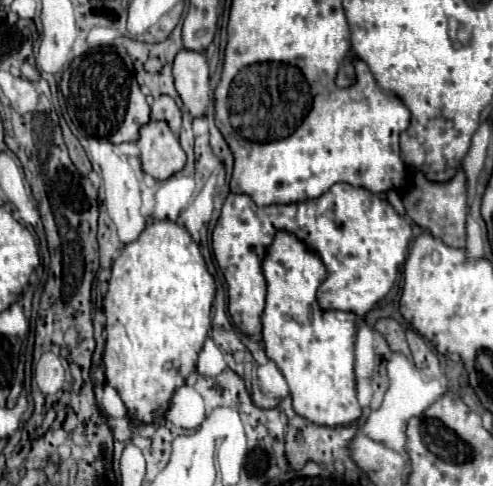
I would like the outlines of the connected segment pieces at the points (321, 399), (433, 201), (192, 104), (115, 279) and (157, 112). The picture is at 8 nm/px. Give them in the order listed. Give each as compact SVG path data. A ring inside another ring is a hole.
M277 231L263 259L263 275L267 281L267 303L261 315L261 323L265 323L261 331L263 345L267 357L277 363L289 385L295 413L315 425L327 425L327 427L349 425L357 421L361 417L361 407L357 403L357 379L355 379L357 317L349 311L323 311L319 307L315 293L327 277L321 257L295 235L287 231Z
M463 167L457 169L455 177L439 183L429 181L423 173L417 173L413 187L403 195L403 205L407 215L419 225L431 231L433 237L439 237L445 245L463 249L465 247L465 217L467 217L467 177Z
M181 49L173 63L173 77L183 105L193 117L201 117L209 103L209 65L205 53Z
M149 219L137 241L127 243L113 261L111 279L103 297L103 313L107 317L105 331L105 375L119 391L127 411L135 411L141 425L153 425L163 419L173 391L185 383L195 369L197 355L211 329L211 305L215 297L215 281L207 271L205 259L193 243L189 231L169 219Z
M159 95L153 105L151 105L151 119L163 119L169 123L171 131L177 135L181 127L181 111L175 103L173 97L169 95Z

